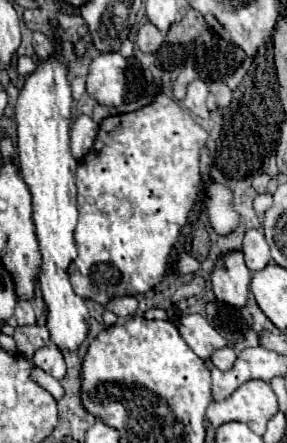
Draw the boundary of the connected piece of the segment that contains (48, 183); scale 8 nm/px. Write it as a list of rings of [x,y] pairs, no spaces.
[[[48,59],[34,73],[28,75],[16,105],[18,121],[18,163],[20,173],[32,193],[34,227],[42,253],[40,289],[48,305],[50,339],[60,349],[78,349],[90,329],[90,315],[82,297],[72,291],[68,267],[76,259],[74,229],[78,221],[76,211],[76,159],[70,153],[70,115],[72,95],[66,67],[60,59]]]

